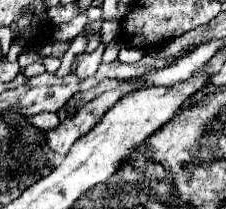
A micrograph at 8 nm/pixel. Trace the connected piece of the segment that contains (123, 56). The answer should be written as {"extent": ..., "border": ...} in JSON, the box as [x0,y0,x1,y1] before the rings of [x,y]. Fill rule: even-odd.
{"extent":[118,46,144,63],"border":[[[123,46],[118,54],[118,60],[122,63],[134,63],[144,56],[144,51],[131,46]]]}

